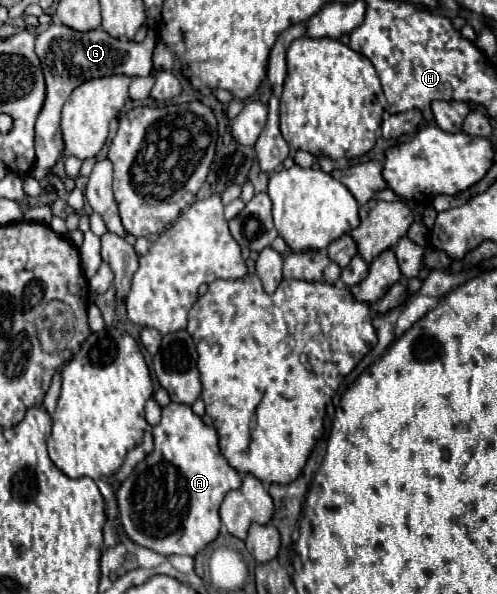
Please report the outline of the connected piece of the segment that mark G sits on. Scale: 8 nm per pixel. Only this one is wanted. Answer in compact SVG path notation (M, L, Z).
M53 22L47 30L39 32L35 38L35 52L41 60L43 74L45 74L45 102L35 122L35 152L37 152L37 166L33 176L37 180L43 180L47 172L51 172L51 166L61 158L63 140L59 136L59 116L65 100L69 94L81 86L87 80L95 78L107 78L115 74L125 76L149 76L153 70L153 50L155 50L155 32L149 30L147 38L143 42L133 40L117 40L109 36L105 30L89 30L89 32L77 32L73 28L67 28L61 22Z

